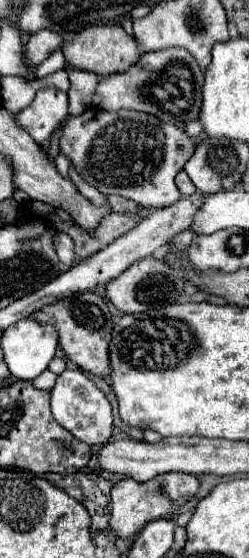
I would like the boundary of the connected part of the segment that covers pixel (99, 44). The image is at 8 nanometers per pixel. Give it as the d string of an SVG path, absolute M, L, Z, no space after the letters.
M116 24L88 26L88 28L76 32L72 38L64 40L60 50L62 50L68 66L78 68L78 70L88 70L88 72L94 72L98 76L122 72L124 68L130 68L132 64L136 64L136 60L142 54L138 50L138 42L134 38L130 38L122 26L116 26Z

